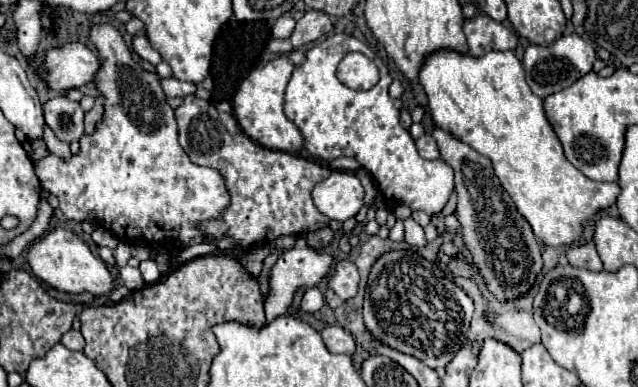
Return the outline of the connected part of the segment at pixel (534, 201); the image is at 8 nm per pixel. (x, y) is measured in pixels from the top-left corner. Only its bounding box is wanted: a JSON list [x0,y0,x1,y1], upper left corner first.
[420,51,620,247]

